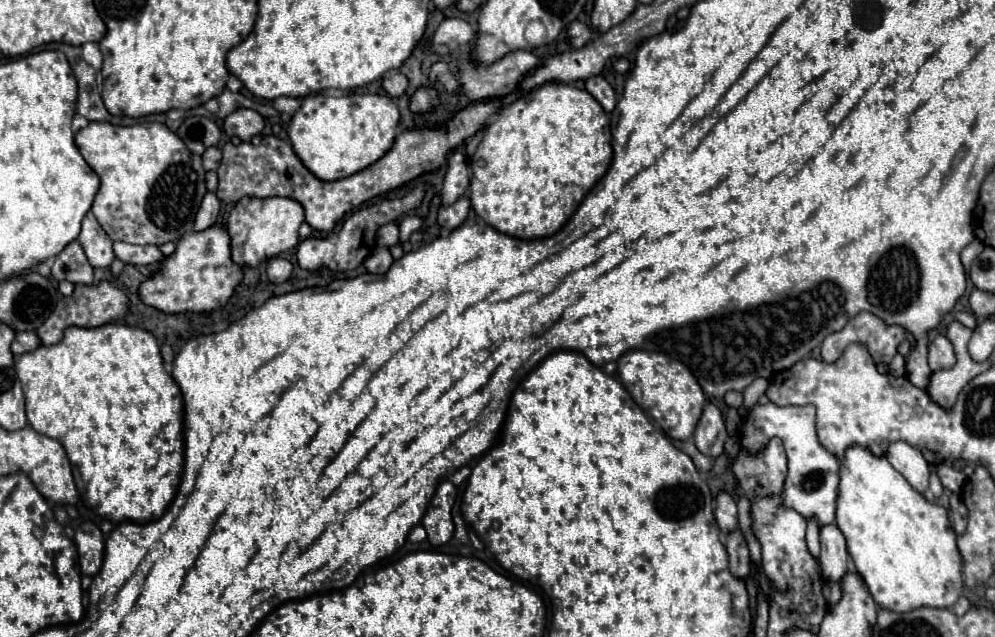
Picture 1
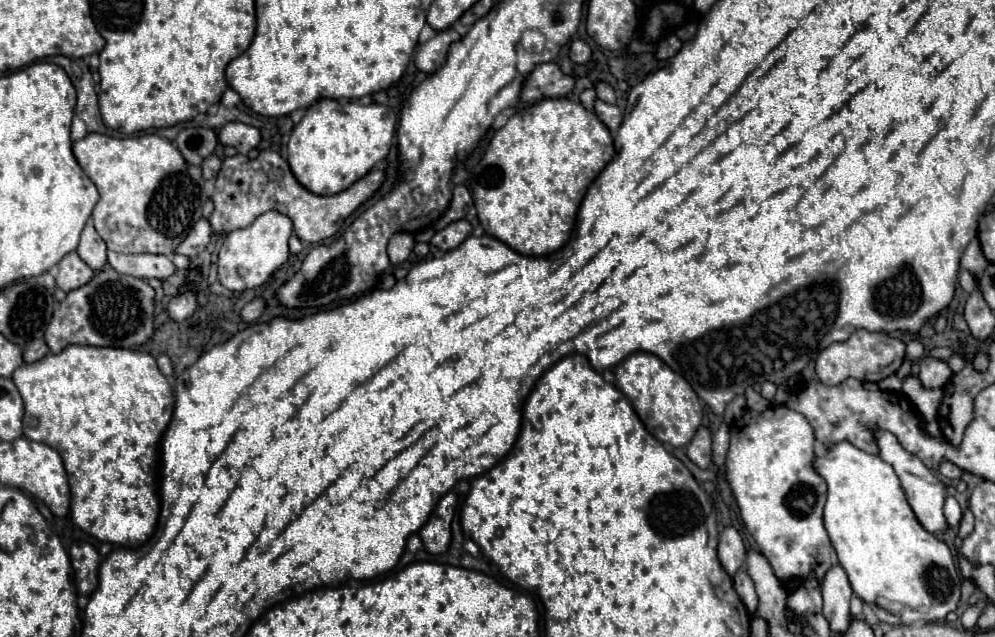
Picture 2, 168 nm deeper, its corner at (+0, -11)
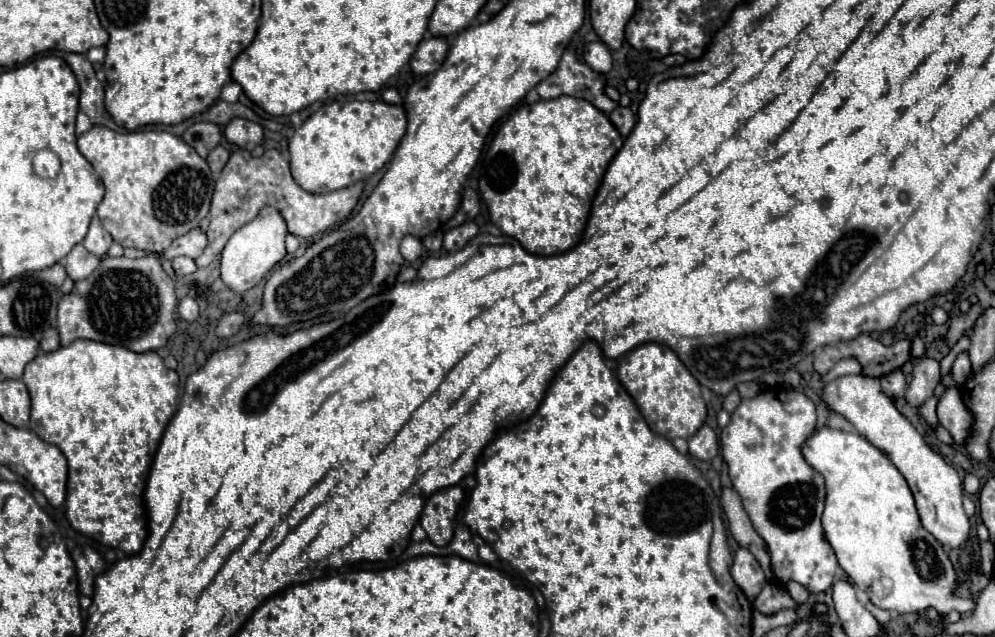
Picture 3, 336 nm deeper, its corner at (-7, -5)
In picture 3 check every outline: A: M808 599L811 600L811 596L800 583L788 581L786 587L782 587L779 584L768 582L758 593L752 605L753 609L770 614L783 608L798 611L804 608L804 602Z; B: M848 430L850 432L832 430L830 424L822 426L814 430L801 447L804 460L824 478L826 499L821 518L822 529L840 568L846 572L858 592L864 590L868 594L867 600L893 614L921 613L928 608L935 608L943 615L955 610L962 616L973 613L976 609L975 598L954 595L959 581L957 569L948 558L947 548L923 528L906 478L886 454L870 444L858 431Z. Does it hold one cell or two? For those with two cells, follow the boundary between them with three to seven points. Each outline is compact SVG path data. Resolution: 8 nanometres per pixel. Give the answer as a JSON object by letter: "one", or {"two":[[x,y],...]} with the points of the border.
{"A":{"two":[[785,587],[784,589],[800,608]]},"B":"one"}

